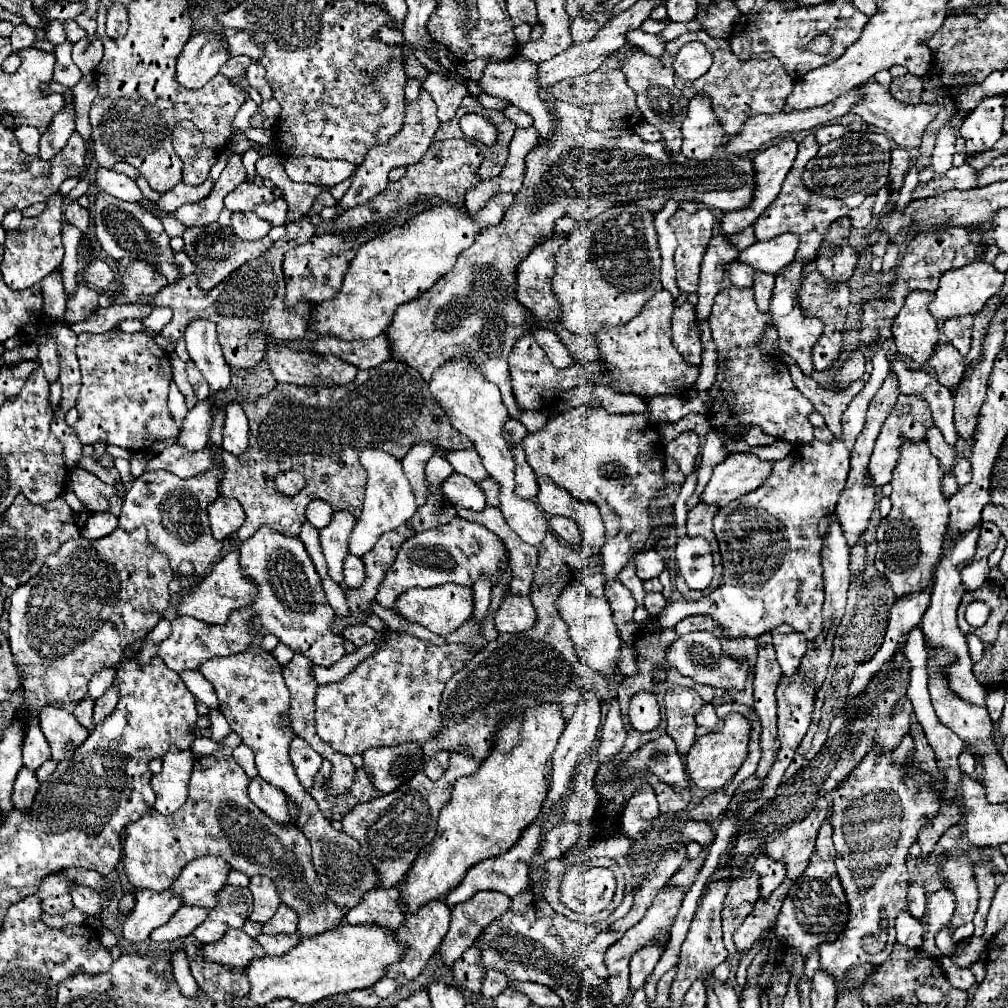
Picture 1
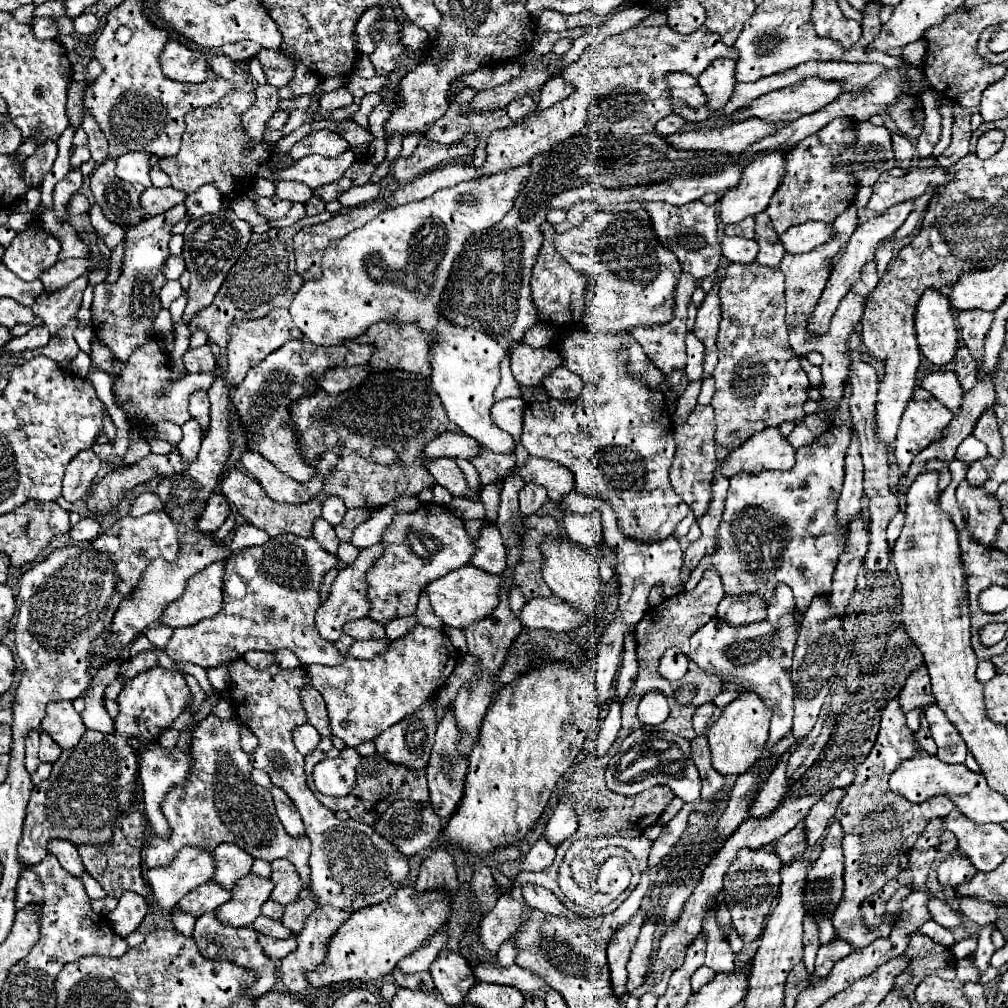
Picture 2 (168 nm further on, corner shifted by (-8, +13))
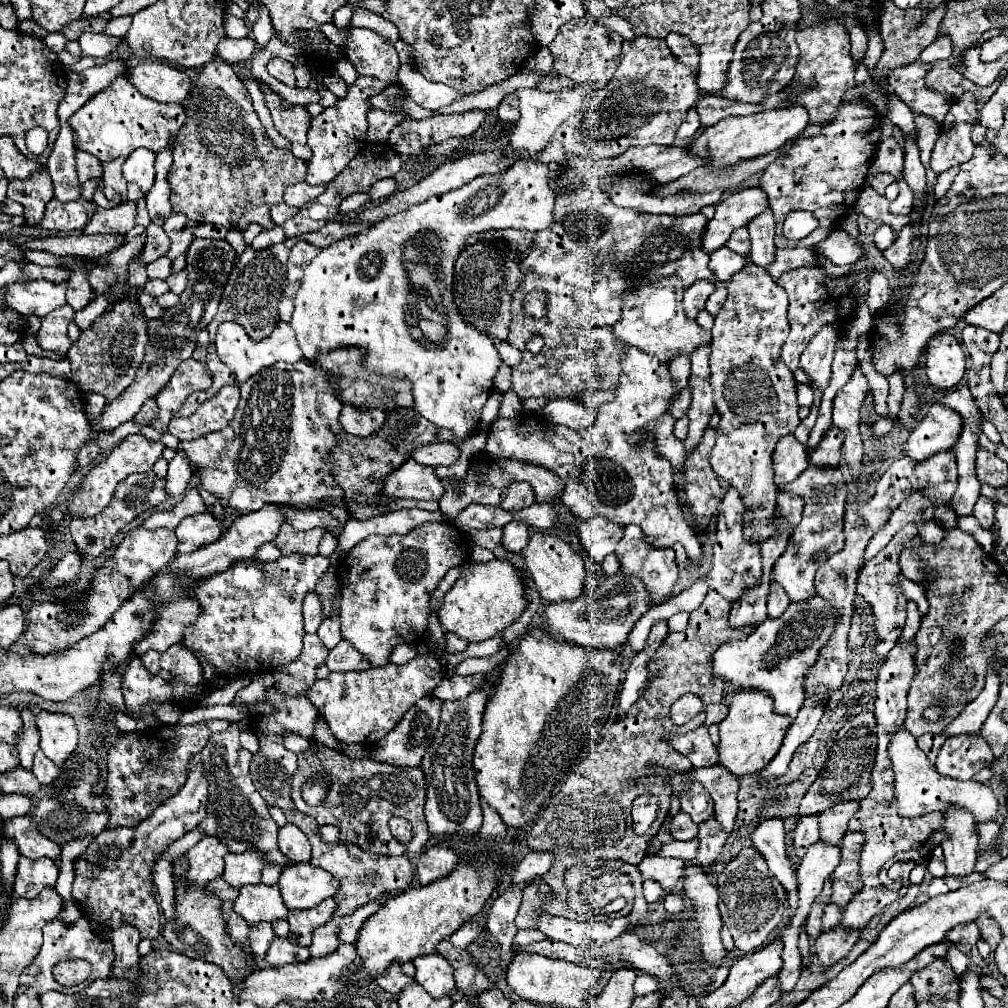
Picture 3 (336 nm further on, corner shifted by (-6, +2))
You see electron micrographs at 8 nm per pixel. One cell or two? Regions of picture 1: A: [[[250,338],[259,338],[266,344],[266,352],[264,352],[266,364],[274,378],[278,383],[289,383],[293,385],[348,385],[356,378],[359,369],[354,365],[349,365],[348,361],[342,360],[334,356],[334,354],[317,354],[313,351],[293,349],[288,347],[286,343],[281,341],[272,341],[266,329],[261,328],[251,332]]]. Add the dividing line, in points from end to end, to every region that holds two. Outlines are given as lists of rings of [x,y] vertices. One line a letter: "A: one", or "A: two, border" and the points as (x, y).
A: one

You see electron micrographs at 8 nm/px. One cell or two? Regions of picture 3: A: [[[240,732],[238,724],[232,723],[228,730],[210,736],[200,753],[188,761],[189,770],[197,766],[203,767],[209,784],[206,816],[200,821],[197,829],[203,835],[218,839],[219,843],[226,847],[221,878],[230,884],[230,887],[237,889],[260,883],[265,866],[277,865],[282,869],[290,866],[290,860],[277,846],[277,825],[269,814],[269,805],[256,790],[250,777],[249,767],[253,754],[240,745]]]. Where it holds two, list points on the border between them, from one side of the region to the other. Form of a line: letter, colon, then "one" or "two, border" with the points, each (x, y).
A: two, border (227, 853), (241, 853), (246, 850), (253, 850), (265, 865)

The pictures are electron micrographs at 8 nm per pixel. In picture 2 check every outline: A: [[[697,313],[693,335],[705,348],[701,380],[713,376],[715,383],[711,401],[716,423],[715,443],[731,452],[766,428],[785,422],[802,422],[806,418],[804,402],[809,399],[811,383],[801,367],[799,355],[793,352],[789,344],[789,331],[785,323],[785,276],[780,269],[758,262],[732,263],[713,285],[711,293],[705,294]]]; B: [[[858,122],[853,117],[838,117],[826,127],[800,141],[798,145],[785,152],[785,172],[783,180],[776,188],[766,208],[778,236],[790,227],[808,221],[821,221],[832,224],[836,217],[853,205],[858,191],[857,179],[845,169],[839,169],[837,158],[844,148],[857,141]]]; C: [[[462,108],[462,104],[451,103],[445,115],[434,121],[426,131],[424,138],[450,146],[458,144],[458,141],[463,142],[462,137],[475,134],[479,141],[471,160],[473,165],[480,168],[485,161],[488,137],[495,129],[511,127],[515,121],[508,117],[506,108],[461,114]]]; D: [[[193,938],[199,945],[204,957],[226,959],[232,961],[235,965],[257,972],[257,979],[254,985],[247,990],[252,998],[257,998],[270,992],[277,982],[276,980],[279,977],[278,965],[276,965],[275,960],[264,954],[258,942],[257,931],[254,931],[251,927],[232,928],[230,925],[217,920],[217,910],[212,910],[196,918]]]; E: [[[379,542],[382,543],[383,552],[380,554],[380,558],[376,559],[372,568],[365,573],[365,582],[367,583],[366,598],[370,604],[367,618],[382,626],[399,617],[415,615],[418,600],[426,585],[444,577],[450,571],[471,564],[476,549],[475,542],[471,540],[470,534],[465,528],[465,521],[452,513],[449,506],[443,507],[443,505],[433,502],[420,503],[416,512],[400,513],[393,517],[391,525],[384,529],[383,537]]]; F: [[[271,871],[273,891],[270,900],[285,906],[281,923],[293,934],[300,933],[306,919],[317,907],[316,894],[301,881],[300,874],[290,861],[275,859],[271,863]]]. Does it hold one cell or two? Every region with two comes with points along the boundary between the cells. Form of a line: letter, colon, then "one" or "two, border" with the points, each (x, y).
A: two, border (720, 279), (717, 288), (720, 317), (715, 339), (718, 360), (715, 364), (713, 375)
B: one
C: one
D: one
E: one
F: two, border (308, 887), (298, 894), (296, 900), (284, 905)

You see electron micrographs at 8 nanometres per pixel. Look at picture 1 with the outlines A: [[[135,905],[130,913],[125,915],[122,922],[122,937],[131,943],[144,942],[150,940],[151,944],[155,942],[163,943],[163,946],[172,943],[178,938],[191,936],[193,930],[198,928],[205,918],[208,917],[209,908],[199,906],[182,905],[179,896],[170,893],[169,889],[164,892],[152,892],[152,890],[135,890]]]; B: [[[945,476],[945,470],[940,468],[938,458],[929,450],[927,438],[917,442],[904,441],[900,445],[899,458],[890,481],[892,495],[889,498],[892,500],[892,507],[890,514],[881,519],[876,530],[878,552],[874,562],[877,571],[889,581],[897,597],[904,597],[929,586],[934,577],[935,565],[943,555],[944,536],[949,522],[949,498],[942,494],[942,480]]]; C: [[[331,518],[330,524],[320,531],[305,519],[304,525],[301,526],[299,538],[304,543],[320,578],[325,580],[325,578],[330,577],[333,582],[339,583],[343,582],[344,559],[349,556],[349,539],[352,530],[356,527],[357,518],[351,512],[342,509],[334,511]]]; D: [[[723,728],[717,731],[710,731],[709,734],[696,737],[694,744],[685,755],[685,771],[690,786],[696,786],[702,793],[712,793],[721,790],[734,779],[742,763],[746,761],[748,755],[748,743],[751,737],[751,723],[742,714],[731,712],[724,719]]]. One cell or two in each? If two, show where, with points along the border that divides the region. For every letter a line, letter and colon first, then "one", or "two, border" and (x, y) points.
A: two, border (183, 905), (162, 925), (156, 927), (149, 934), (149, 938)
B: one
C: two, border (319, 531), (318, 541), (329, 576)
D: one

